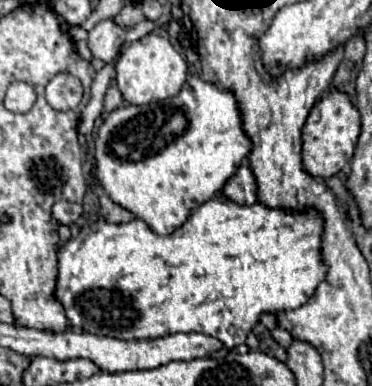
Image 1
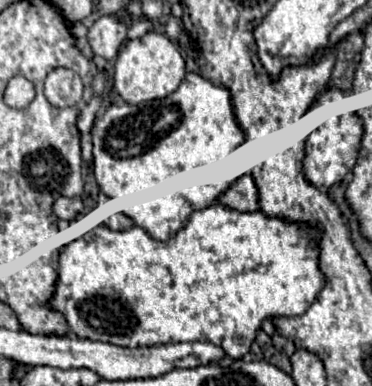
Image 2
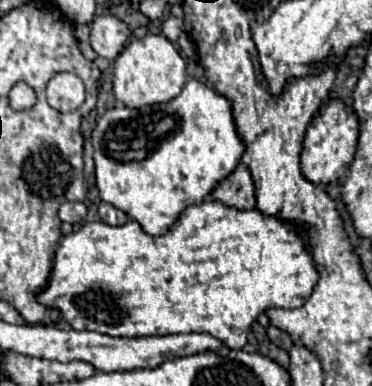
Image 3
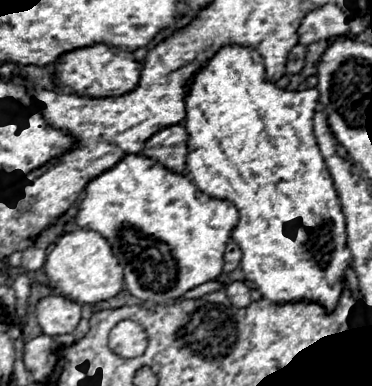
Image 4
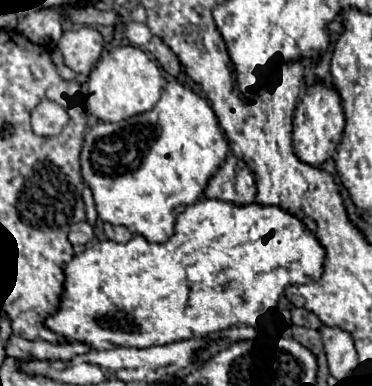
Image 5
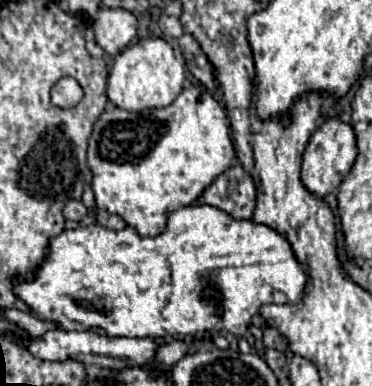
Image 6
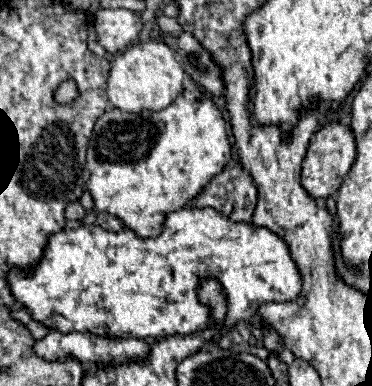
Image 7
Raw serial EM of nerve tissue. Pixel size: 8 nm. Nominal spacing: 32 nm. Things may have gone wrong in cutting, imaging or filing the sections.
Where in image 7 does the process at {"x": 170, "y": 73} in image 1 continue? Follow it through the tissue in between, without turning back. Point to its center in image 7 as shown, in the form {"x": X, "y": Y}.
{"x": 146, "y": 77}

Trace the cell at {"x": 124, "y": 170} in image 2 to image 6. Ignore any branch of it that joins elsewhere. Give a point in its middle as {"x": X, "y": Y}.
{"x": 145, "y": 164}

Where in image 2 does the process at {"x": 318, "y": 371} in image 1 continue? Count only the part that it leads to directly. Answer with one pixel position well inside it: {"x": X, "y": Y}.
{"x": 308, "y": 371}

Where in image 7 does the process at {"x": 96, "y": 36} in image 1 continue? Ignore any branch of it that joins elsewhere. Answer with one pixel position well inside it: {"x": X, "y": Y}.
{"x": 117, "y": 29}

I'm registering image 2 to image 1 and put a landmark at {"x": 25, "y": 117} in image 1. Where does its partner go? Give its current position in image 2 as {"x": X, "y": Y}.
{"x": 23, "y": 113}

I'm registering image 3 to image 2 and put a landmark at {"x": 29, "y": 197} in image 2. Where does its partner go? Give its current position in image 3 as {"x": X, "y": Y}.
{"x": 30, "y": 201}

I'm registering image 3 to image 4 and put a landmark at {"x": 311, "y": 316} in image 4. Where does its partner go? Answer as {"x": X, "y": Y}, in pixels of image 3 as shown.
{"x": 30, "y": 273}

